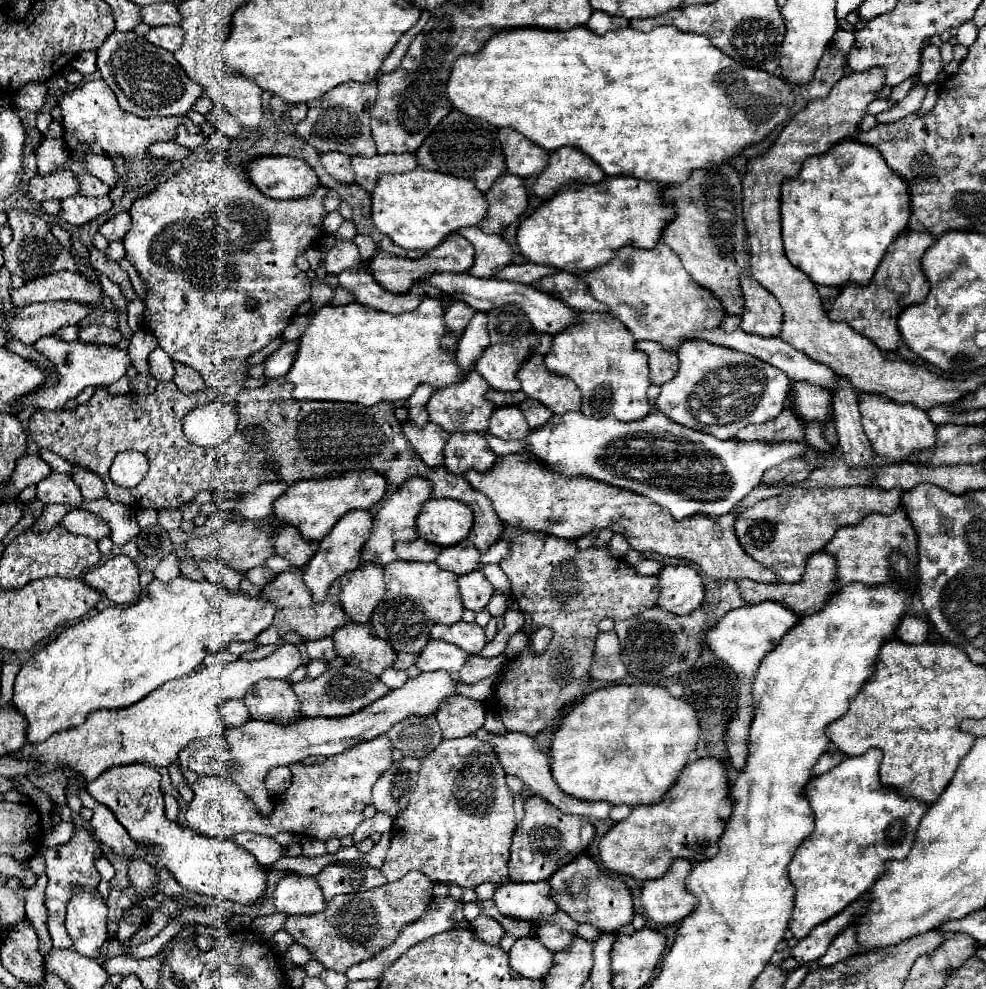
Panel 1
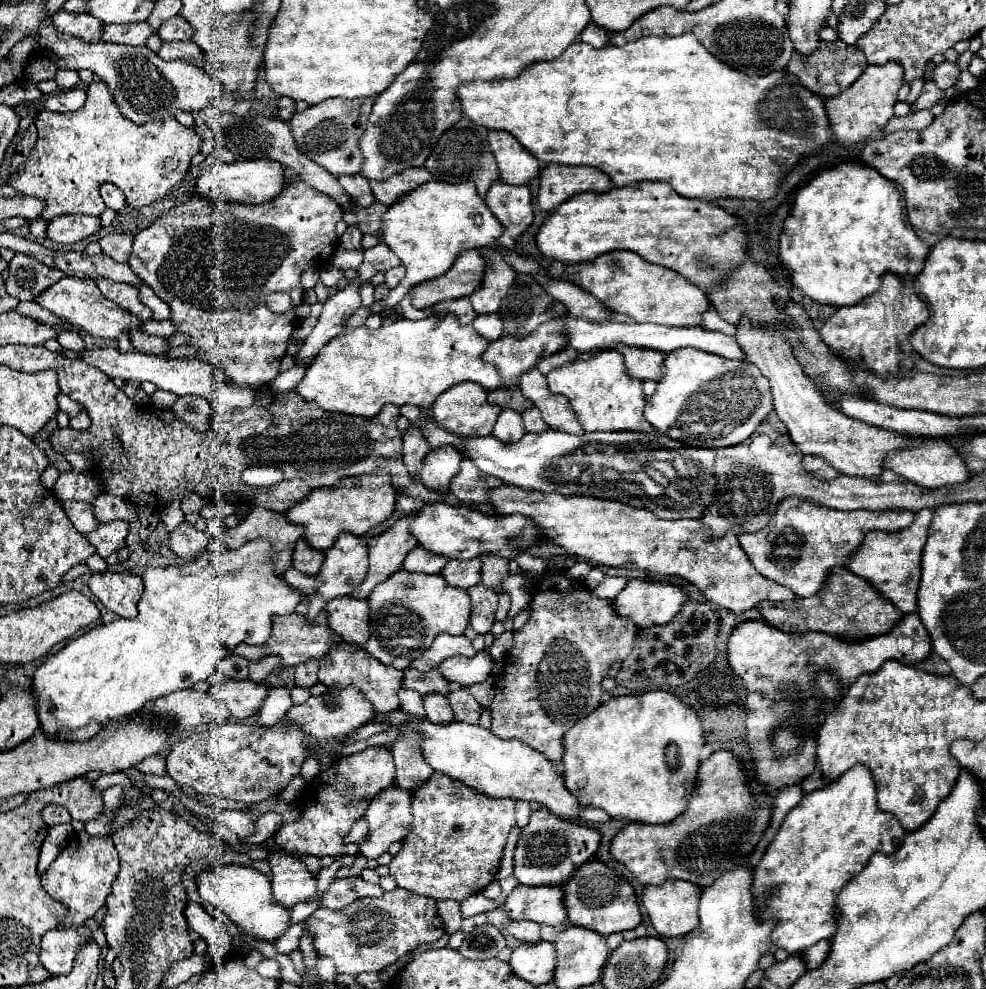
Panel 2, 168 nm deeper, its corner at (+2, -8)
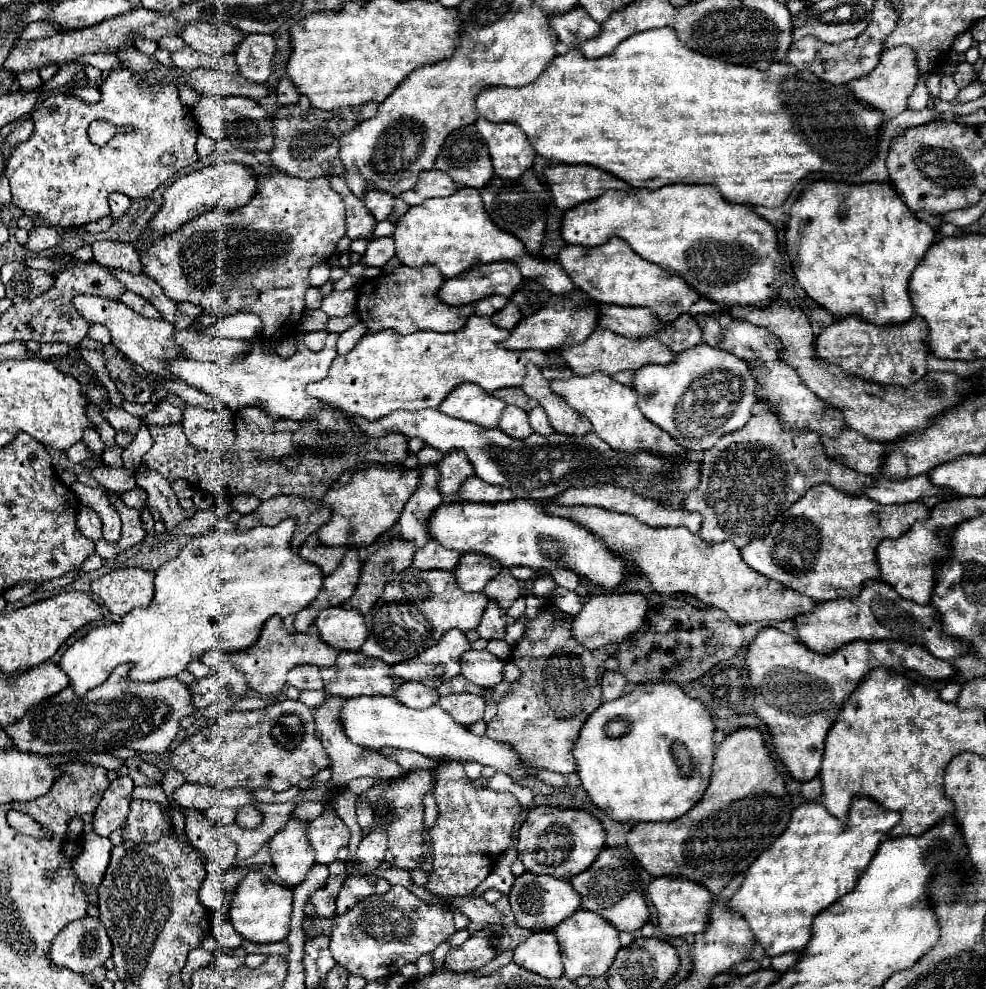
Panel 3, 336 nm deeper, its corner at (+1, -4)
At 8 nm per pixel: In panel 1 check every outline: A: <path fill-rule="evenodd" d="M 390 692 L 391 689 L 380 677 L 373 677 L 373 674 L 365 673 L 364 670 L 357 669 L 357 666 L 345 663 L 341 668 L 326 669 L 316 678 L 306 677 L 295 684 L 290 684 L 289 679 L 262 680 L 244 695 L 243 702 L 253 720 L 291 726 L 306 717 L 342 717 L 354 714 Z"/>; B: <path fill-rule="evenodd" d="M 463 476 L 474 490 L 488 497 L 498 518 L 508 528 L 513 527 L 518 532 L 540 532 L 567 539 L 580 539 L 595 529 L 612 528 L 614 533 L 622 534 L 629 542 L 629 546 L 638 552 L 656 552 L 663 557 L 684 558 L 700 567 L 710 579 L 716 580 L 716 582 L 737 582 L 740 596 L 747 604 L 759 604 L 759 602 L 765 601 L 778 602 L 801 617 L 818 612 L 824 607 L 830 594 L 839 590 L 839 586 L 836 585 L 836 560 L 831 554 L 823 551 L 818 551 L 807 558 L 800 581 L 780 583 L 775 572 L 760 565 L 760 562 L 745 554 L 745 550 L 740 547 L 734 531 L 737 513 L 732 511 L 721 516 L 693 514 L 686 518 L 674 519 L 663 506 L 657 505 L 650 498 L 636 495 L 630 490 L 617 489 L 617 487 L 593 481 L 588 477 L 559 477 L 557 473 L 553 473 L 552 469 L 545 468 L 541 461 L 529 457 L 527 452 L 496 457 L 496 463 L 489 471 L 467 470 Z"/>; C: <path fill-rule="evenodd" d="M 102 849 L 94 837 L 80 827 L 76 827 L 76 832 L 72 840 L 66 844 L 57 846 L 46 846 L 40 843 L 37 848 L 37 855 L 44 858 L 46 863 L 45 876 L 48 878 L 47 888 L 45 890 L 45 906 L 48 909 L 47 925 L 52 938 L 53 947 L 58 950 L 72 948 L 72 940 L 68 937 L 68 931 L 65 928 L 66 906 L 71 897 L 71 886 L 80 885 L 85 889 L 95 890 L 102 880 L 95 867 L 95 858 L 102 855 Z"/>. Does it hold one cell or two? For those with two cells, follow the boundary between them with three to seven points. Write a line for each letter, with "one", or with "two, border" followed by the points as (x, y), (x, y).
A: two, border (291, 684), (291, 689), (299, 702), (300, 711), (307, 716)
B: two, border (736, 581), (742, 577), (747, 577), (764, 583), (778, 582)
C: one

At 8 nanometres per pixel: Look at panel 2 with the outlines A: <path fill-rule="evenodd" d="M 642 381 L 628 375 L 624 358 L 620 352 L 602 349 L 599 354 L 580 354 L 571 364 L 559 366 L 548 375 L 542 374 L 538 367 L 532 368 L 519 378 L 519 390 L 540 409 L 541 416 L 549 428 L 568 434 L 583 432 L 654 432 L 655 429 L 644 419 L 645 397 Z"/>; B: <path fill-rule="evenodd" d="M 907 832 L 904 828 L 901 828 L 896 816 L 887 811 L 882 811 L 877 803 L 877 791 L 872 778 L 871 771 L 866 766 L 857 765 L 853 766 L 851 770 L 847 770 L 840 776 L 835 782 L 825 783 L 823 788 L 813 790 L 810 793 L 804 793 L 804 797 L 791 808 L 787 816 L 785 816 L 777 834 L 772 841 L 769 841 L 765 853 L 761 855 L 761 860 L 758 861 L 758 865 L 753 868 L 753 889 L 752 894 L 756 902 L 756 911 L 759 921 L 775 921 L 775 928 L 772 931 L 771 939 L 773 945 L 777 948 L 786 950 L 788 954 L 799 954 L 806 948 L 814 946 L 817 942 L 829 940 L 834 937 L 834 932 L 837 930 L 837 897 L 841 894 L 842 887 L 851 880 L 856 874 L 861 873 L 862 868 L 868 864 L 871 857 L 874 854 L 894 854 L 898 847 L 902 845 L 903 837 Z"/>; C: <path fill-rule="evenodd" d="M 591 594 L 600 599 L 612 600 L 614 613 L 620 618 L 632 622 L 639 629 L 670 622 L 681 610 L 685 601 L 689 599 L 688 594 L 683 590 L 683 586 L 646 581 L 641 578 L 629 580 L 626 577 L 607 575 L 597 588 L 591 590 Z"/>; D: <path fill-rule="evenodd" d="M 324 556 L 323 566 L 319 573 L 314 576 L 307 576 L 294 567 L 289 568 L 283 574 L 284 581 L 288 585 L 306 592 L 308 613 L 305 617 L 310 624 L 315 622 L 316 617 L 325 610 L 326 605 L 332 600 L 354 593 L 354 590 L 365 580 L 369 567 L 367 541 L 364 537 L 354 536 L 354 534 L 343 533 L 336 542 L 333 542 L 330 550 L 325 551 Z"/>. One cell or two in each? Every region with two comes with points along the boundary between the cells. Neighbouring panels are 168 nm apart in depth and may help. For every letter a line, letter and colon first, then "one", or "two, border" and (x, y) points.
A: two, border (547, 375), (547, 387), (554, 393), (560, 393), (567, 399), (579, 424), (585, 431)
B: one
C: two, border (629, 580), (621, 590), (611, 599)
D: one

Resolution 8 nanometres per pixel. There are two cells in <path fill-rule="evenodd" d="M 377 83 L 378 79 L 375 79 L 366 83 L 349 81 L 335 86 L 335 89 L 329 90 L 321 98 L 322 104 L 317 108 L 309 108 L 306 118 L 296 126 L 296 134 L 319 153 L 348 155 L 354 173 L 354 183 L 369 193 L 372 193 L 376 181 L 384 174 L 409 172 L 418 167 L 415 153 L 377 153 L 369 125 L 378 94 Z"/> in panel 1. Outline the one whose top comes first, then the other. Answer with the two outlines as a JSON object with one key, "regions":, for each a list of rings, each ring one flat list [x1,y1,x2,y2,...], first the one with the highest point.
{"regions":[[[378,79,371,82,349,81,335,86,321,98,320,106,309,108,308,115,298,126,296,134,319,153,341,153,350,156,372,157,377,154,369,122,377,99]],[[377,153,372,157,350,156,349,160,354,183,369,193,384,174,409,172,418,167,415,153]]]}

